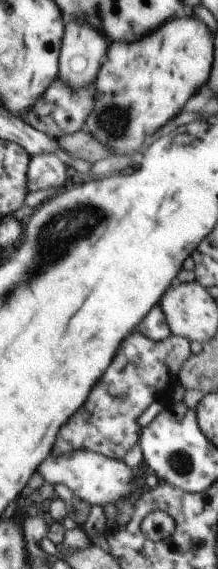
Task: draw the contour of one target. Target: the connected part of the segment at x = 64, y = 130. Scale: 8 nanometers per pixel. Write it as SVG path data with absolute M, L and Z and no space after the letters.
M55 78L53 84L43 92L43 96L31 106L31 110L23 116L22 120L25 125L43 132L51 139L59 140L65 134L74 134L86 126L87 116L91 114L95 104L96 90L95 84L87 88L69 88L59 78Z

